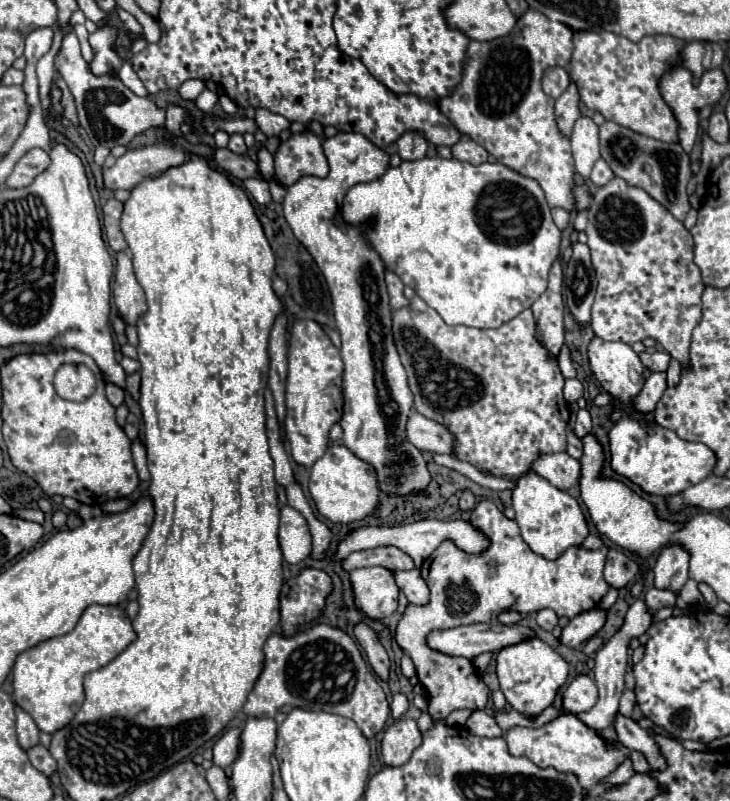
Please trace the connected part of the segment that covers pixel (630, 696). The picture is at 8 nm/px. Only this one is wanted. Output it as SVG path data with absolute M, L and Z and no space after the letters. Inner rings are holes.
M626 689L622 693L622 699L620 699L620 713L624 713L626 717L630 717L632 709L634 709L634 691Z

